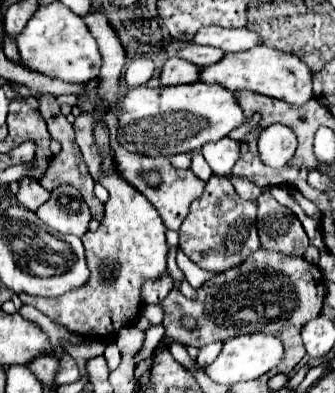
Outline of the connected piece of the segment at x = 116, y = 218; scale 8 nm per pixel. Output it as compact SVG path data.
M99 122L93 128L95 144L103 156L103 168L99 174L99 182L109 190L109 200L105 204L105 218L97 232L83 234L83 246L87 256L87 266L91 270L87 286L83 290L73 290L71 294L63 294L59 298L41 298L29 296L25 292L19 294L23 304L31 304L49 316L53 322L59 322L71 332L81 336L87 334L115 334L137 320L141 314L141 284L147 278L155 278L165 272L167 258L167 242L165 242L165 226L159 218L157 210L143 198L139 190L135 190L117 170L111 148L109 148L109 130L105 122Z

